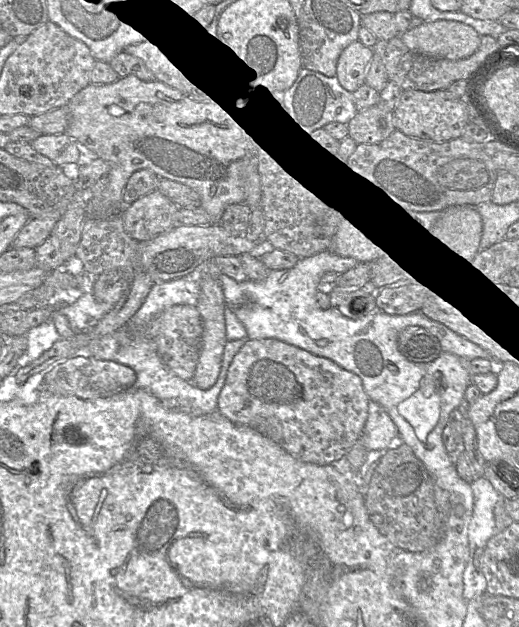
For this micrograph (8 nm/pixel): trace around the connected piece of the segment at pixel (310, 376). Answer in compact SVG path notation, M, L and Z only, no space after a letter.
M273 338L248 340L234 356L218 397L218 413L232 423L249 427L282 447L295 459L331 465L349 452L361 437L368 417L369 398L362 379L334 361Z

